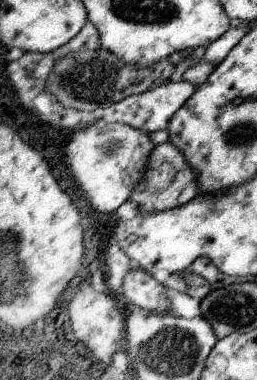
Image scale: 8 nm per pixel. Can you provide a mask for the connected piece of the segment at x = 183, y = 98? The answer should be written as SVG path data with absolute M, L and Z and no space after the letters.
M171 80L153 88L153 90L147 90L143 94L133 94L133 96L127 96L125 100L117 102L117 104L111 104L109 108L103 110L103 118L101 118L101 124L125 124L125 126L133 126L135 130L141 130L145 132L147 136L155 130L165 130L167 124L171 122L173 114L197 92L197 88L193 88L191 84L185 84L185 82L179 82L179 84L173 84Z

